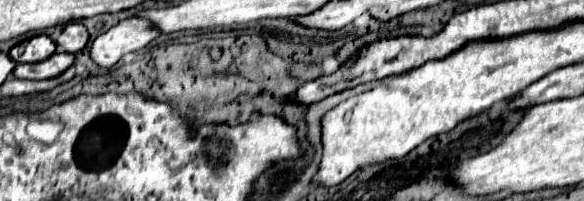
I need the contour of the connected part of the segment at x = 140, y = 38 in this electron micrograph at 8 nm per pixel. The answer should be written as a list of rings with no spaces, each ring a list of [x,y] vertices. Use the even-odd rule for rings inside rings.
[[[131,17],[99,35],[91,45],[91,57],[101,67],[111,67],[121,61],[123,55],[147,47],[159,35],[161,31],[149,19]]]

